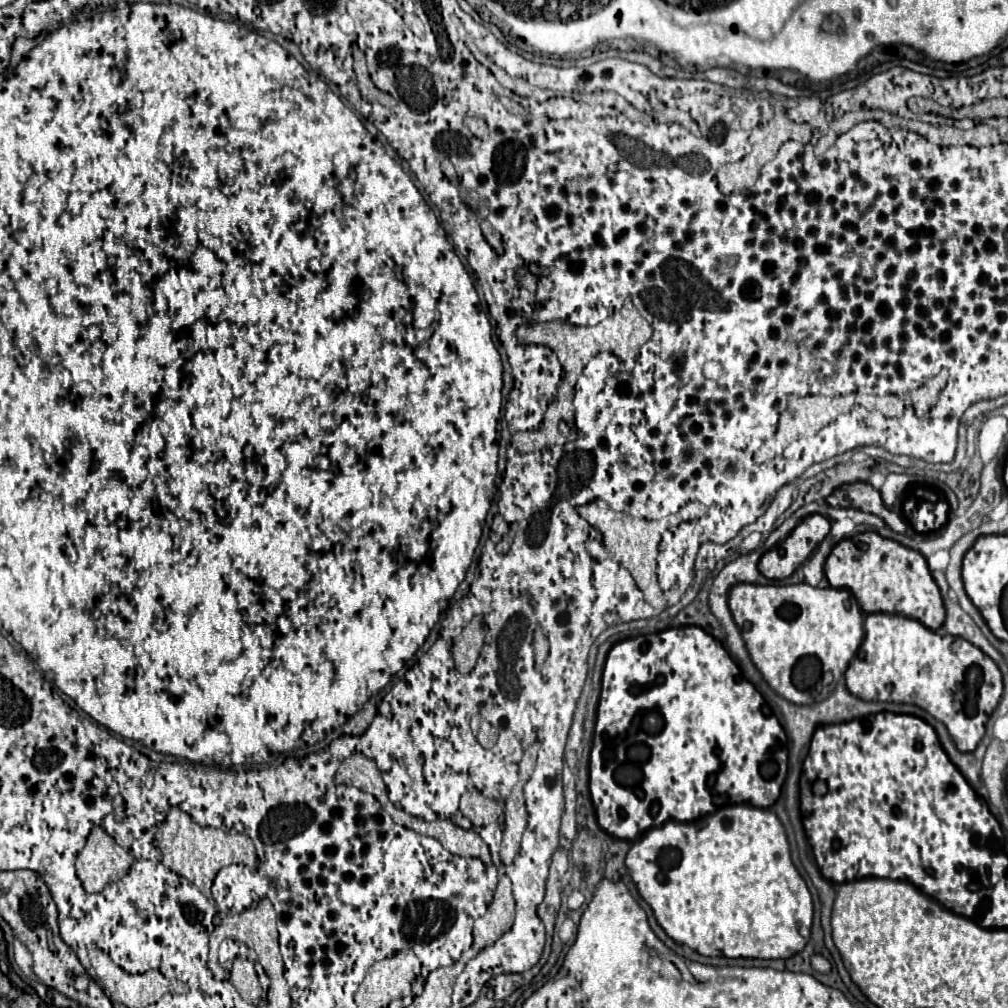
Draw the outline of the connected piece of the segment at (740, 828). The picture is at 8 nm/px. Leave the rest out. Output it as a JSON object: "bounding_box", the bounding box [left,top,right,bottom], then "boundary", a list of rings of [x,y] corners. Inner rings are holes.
{"bounding_box":[625,804,813,958],"boundary":[[[729,804],[691,822],[667,822],[645,832],[631,846],[625,864],[663,930],[675,942],[703,956],[791,958],[809,940],[813,922],[811,892],[791,860],[785,828],[769,808]]]}

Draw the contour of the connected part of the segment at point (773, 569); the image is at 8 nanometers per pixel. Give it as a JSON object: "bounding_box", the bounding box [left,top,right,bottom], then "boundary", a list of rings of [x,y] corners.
{"bounding_box":[759,514,829,578],"boundary":[[[811,514],[781,542],[771,548],[759,560],[759,570],[767,578],[787,578],[791,576],[821,544],[821,540],[829,534],[829,520],[820,514]]]}

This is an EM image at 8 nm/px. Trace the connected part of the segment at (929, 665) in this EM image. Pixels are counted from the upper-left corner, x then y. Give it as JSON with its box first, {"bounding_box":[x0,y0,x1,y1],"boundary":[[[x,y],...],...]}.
{"bounding_box":[845,612,1003,752],"boundary":[[[883,612],[865,618],[865,640],[845,672],[845,682],[847,690],[861,700],[905,702],[927,710],[947,726],[961,752],[977,748],[989,714],[997,708],[1003,694],[1003,676],[997,664],[977,646],[959,636],[937,634],[913,618]]]}

